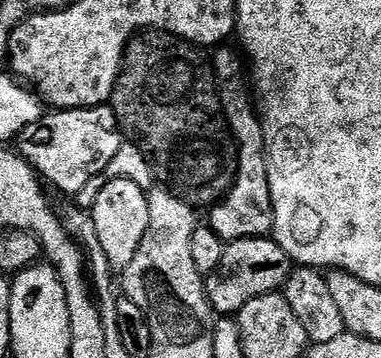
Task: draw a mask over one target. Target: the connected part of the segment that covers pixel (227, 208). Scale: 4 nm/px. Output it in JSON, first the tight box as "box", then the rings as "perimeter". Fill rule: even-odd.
{"box":[212,47,274,243],"perimeter":[[[218,47],[213,50],[212,65],[218,83],[218,94],[222,100],[222,113],[238,142],[238,178],[233,188],[227,191],[226,198],[213,206],[212,227],[222,241],[229,243],[249,237],[267,236],[274,228],[274,208],[268,183],[266,136],[262,130],[262,119],[256,108],[251,86],[247,78],[246,81],[242,78],[244,57],[237,48],[236,50],[226,48],[230,47]]]}

